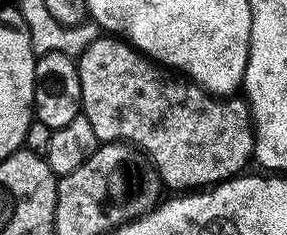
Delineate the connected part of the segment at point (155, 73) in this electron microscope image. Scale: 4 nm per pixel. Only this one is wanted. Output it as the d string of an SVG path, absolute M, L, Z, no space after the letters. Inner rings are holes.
M100 37L91 41L76 56L76 61L81 114L91 121L98 144L122 142L132 145L152 163L162 184L173 190L170 192L189 193L194 189L209 189L248 168L245 166L253 159L254 131L253 114L244 98L213 95L192 79L153 62L120 37Z

